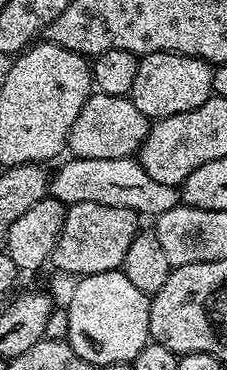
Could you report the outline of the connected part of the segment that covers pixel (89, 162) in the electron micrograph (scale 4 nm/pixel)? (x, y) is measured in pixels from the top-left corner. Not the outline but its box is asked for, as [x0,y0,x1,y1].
[49,156,181,215]

